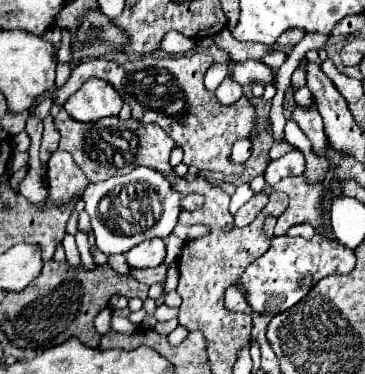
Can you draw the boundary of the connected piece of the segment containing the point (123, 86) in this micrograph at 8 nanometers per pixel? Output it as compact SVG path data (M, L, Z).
M194 52L192 56L176 56L176 58L154 58L144 56L138 60L130 60L124 64L116 64L110 60L90 60L72 68L70 80L54 90L46 100L38 102L33 110L34 116L43 120L54 104L64 104L88 78L106 80L118 90L122 100L130 104L132 118L142 124L158 124L182 150L184 164L196 166L198 170L212 170L224 174L240 174L242 166L236 166L228 160L230 148L238 138L248 138L254 128L254 106L248 98L240 98L238 102L224 106L218 102L214 92L204 86L206 74L206 52Z

